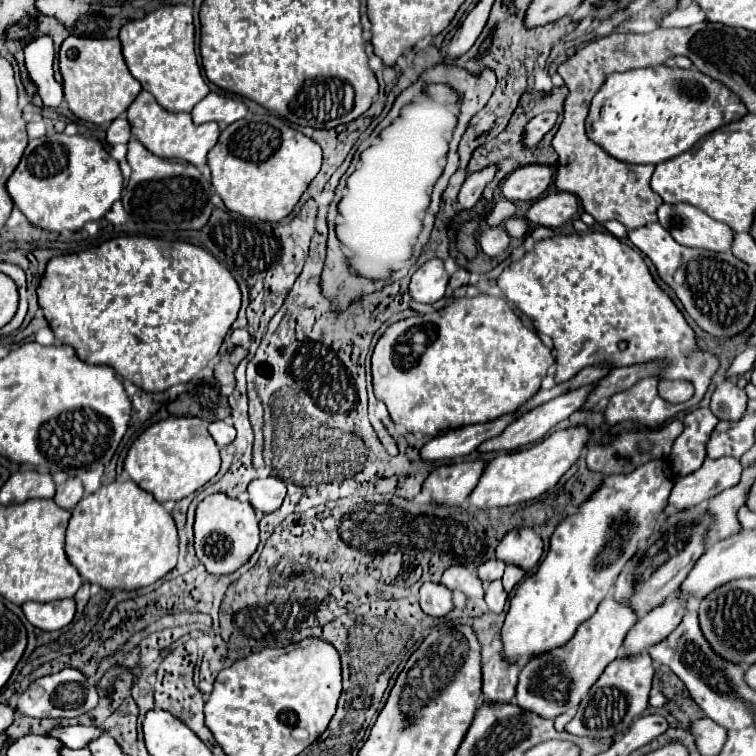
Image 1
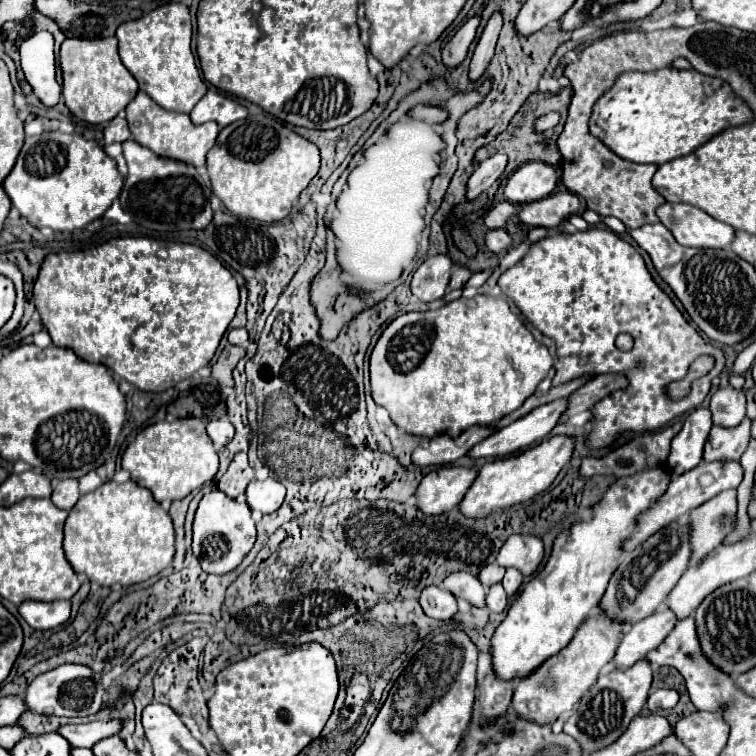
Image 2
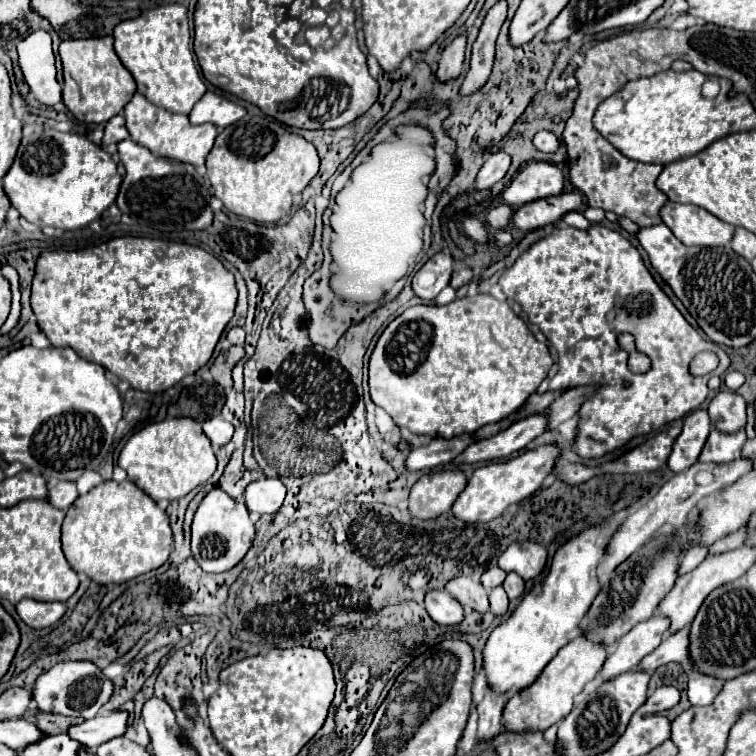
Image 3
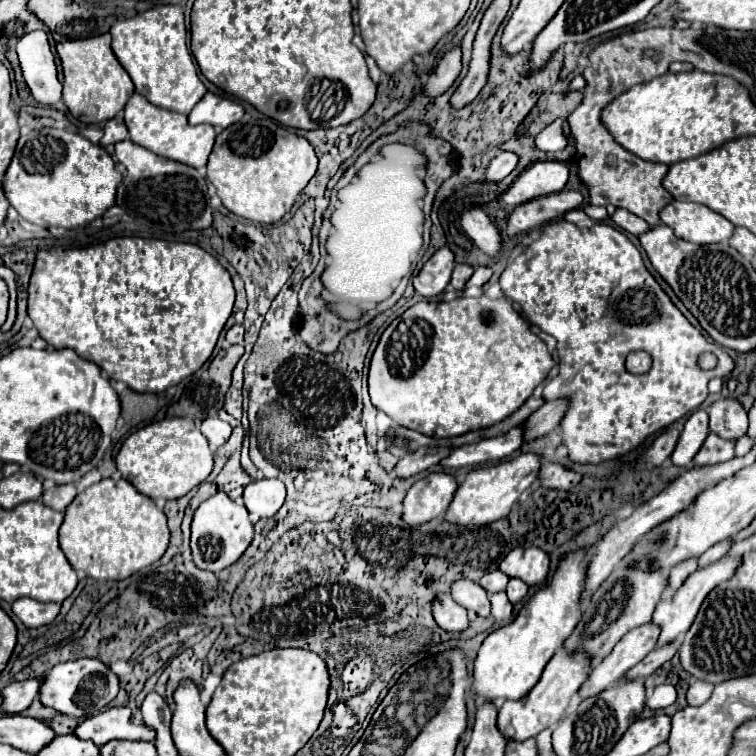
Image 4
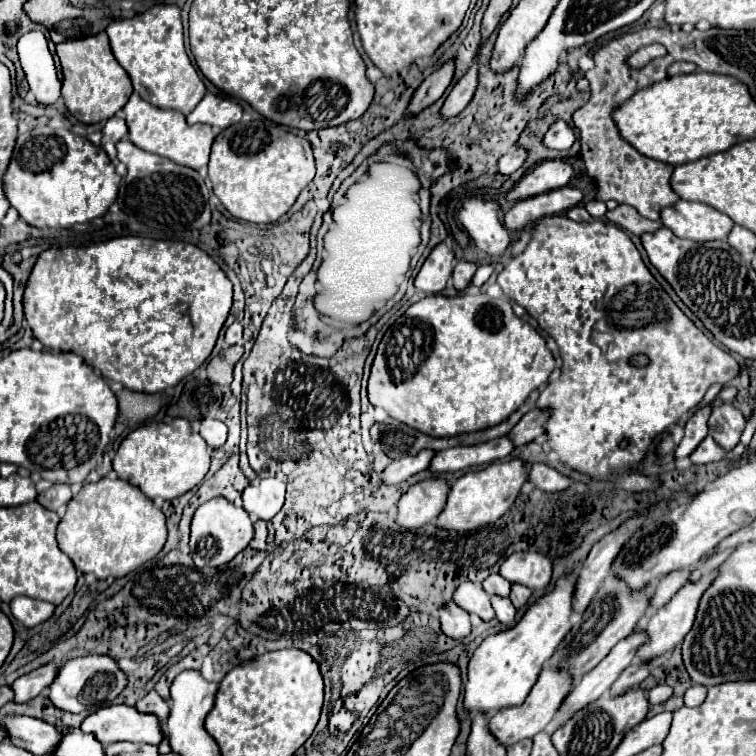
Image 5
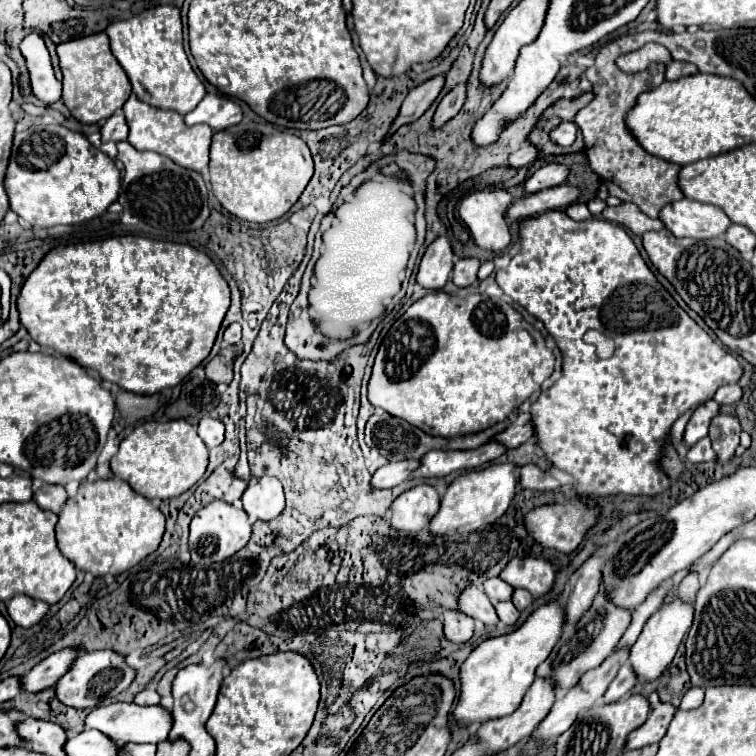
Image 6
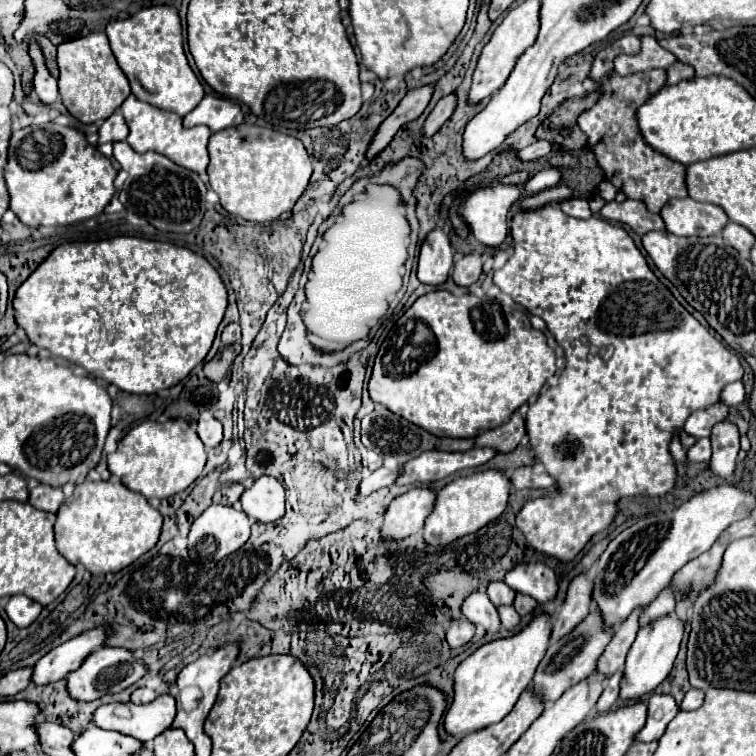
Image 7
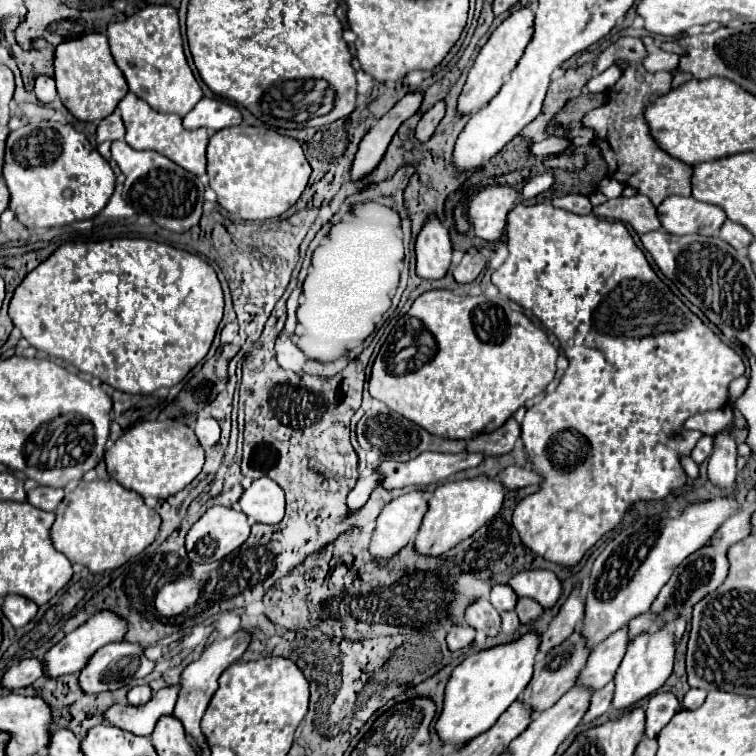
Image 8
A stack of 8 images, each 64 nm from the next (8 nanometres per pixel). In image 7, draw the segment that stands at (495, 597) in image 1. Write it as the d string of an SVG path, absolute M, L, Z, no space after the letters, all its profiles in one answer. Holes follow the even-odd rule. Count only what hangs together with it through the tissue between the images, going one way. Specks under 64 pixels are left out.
M514 606L498 608L498 614L500 614L500 620L502 620L504 628L508 628L508 630L512 630L520 622L520 614L514 610Z

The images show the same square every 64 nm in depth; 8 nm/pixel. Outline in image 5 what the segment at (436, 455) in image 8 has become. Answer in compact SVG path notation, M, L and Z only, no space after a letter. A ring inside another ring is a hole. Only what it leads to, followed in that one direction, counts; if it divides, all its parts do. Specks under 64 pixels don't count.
M508 436L488 440L484 444L474 444L474 446L460 446L460 448L450 448L442 450L432 458L430 470L432 472L458 472L470 466L480 466L486 462L502 460L514 450L512 440Z

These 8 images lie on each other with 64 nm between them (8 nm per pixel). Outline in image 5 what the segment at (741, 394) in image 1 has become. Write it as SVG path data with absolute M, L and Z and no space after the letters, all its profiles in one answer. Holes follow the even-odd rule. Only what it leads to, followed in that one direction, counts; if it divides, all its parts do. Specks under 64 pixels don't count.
M732 404L714 406L710 420L708 420L708 428L710 428L712 438L722 448L728 448L728 450L732 450L738 444L738 440L744 432L744 426L746 426L744 414Z

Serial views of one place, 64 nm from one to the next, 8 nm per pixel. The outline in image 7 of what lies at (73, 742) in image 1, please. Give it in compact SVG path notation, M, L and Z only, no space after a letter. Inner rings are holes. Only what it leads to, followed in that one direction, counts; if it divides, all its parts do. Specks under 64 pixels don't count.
M170 694L158 696L150 704L106 704L100 706L94 716L92 724L104 730L114 730L126 736L140 740L142 744L152 742L164 728L172 728L176 716L174 698Z

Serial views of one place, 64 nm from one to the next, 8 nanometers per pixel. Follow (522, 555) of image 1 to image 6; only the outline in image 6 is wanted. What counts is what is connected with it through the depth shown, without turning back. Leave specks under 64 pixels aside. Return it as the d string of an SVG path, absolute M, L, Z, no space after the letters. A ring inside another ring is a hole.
M516 556L504 566L500 578L514 588L526 588L530 594L542 596L554 584L554 570L552 570L552 564L544 558Z

